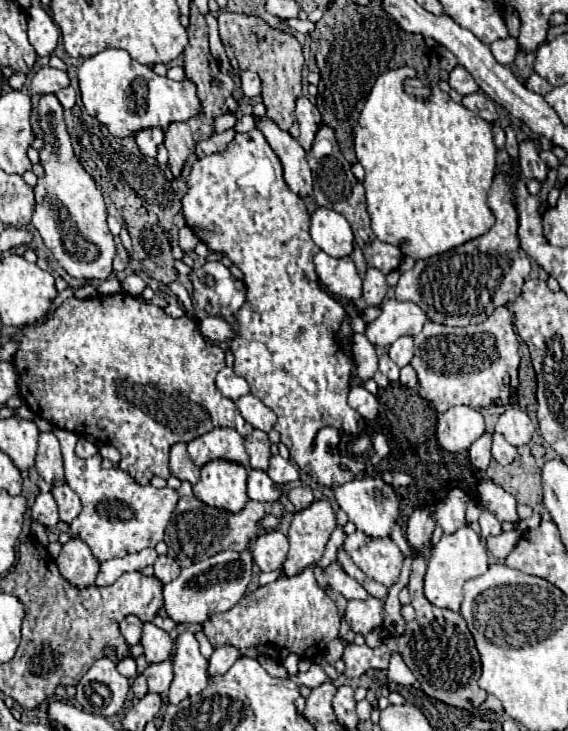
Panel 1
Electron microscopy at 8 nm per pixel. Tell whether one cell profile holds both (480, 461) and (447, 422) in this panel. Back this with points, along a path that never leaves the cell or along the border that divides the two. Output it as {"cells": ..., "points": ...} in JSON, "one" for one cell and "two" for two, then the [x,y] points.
{"cells":"two","points":[[468,451],[469,448],[472,446],[472,443],[480,439],[480,437],[482,437],[482,435],[484,435],[484,433],[486,432]]}

